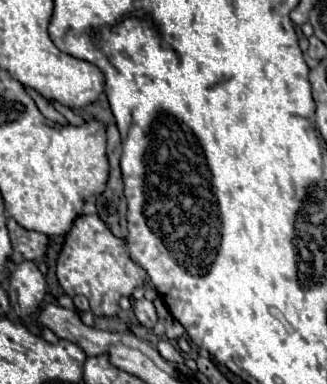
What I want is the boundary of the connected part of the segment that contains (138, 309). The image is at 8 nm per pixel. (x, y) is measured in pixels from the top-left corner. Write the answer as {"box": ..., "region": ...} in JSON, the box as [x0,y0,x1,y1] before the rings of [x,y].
{"box":[132,299,158,329],"region":[[[148,299],[134,301],[132,309],[134,309],[134,315],[136,315],[136,319],[138,319],[138,321],[140,321],[144,327],[152,329],[152,327],[156,325],[156,321],[158,321],[158,315],[156,315],[156,309],[154,309],[154,305],[152,305]]]}

